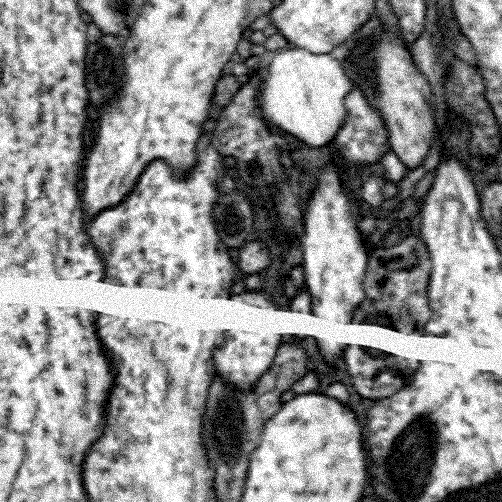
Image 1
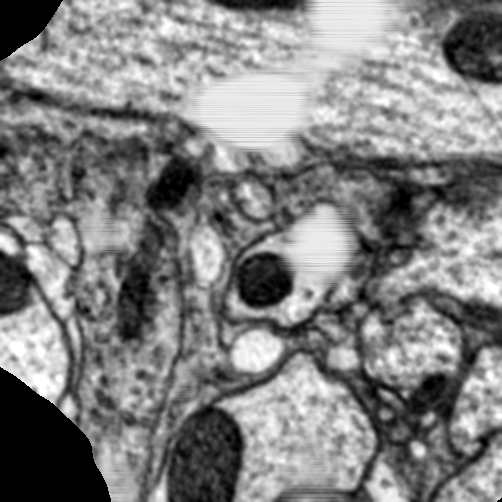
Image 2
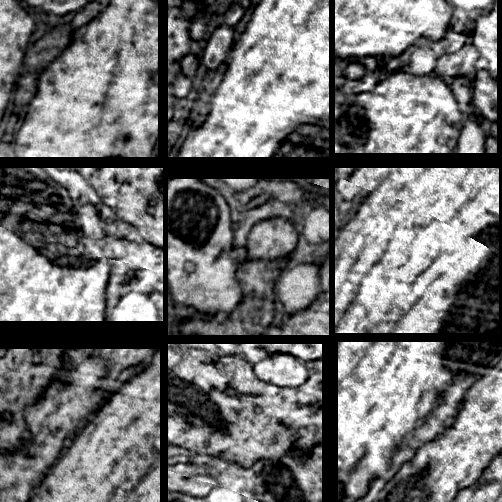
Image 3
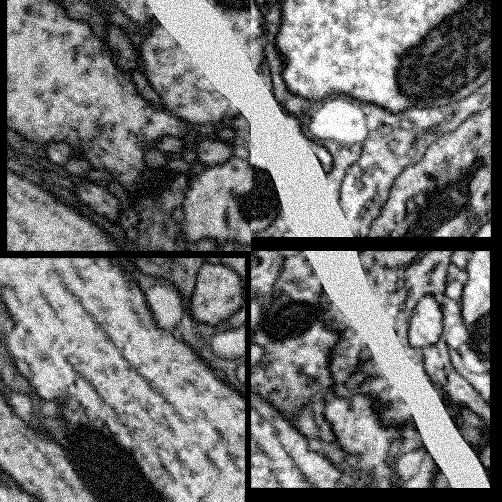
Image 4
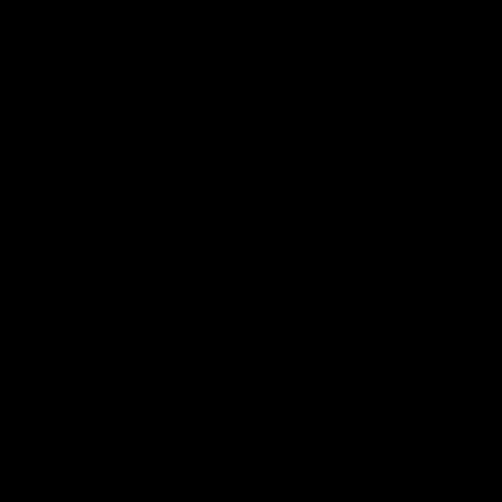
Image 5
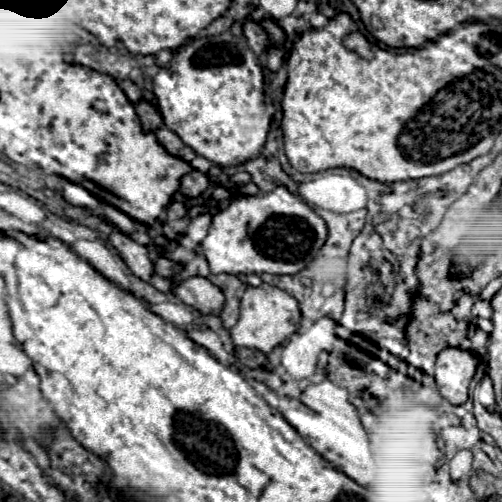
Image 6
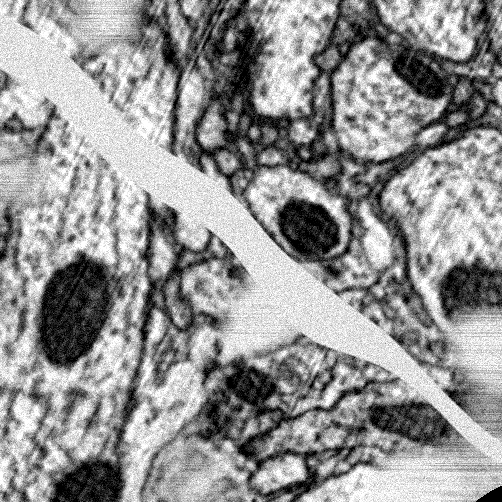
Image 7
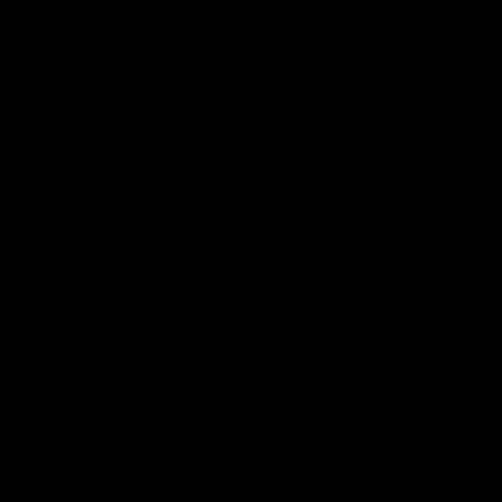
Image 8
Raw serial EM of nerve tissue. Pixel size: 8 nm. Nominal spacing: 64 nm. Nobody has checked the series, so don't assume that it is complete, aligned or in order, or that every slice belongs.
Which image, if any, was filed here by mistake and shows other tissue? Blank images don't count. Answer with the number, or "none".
1

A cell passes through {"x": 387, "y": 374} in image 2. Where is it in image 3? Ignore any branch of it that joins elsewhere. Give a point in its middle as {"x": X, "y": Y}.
{"x": 408, "y": 121}

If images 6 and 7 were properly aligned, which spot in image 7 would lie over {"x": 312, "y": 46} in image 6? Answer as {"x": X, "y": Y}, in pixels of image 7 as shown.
{"x": 493, "y": 139}

